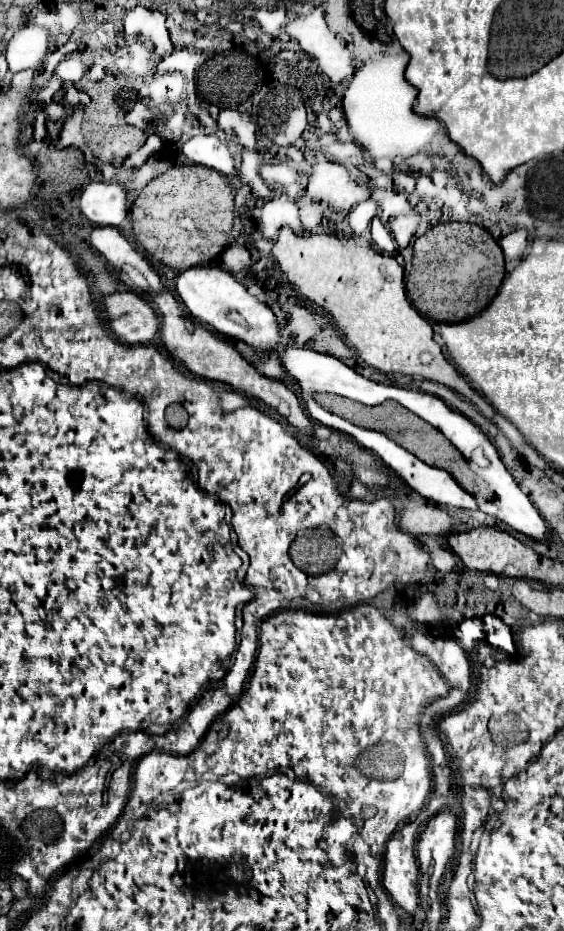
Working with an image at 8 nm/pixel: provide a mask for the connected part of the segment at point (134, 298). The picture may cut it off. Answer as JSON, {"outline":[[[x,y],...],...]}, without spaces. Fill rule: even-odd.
{"outline":[[[132,291],[114,293],[104,299],[112,331],[130,345],[150,343],[160,329],[160,319],[152,305]]]}

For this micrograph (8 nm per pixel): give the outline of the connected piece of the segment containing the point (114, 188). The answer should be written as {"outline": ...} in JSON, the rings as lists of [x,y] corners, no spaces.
{"outline":[[[90,183],[80,195],[80,211],[94,225],[118,227],[128,215],[126,189],[118,183]]]}

